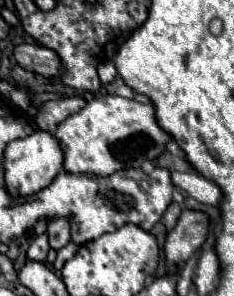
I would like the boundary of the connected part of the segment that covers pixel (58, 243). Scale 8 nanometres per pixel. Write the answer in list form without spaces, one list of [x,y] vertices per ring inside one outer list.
[[[56,218],[48,226],[48,236],[50,236],[50,246],[54,250],[60,250],[70,242],[70,220],[68,218]]]

